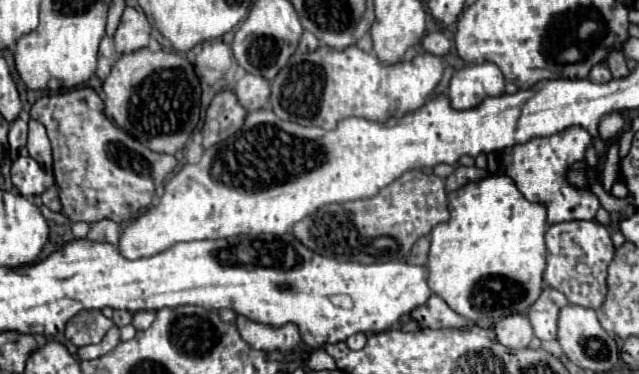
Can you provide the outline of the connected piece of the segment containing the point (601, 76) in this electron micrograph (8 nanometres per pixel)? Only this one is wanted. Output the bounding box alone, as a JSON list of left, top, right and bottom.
[588,64,612,84]

